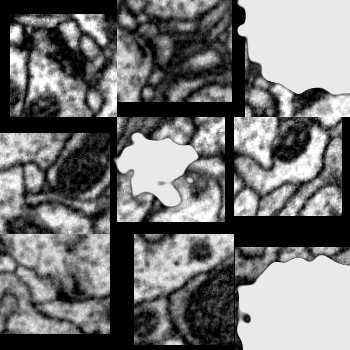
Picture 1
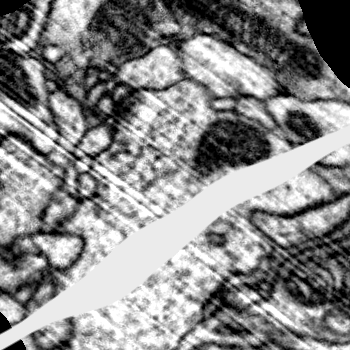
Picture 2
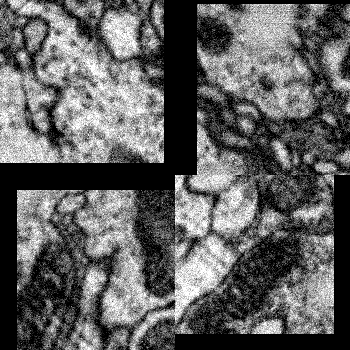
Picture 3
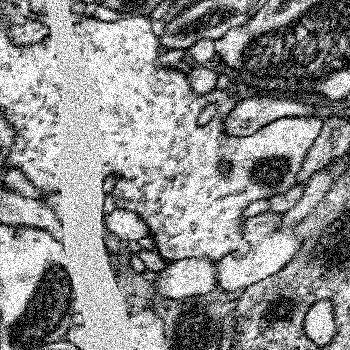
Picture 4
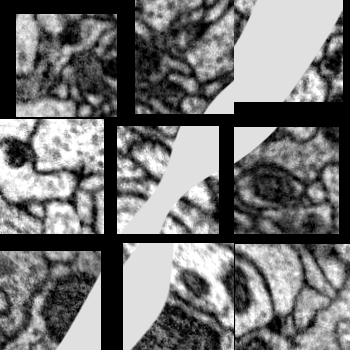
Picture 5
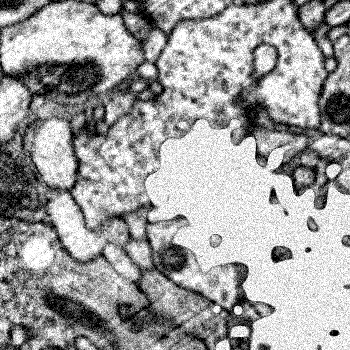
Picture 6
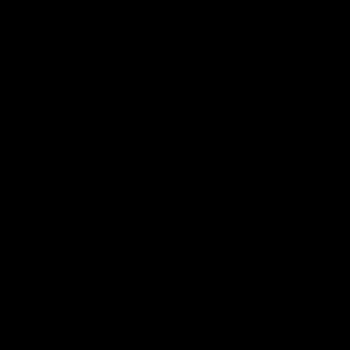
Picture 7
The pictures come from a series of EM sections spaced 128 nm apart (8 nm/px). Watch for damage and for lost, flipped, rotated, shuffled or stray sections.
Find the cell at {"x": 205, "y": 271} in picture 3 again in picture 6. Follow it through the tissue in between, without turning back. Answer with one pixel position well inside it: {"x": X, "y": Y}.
{"x": 85, "y": 246}

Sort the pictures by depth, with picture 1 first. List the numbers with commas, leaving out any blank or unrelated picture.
1, 5, 6, 4, 2, 3

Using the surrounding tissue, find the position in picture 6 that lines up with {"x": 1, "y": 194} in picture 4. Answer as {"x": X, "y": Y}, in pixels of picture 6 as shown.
{"x": 150, "y": 25}

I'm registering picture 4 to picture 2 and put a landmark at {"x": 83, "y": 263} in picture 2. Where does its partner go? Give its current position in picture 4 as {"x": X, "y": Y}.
{"x": 47, "y": 112}

